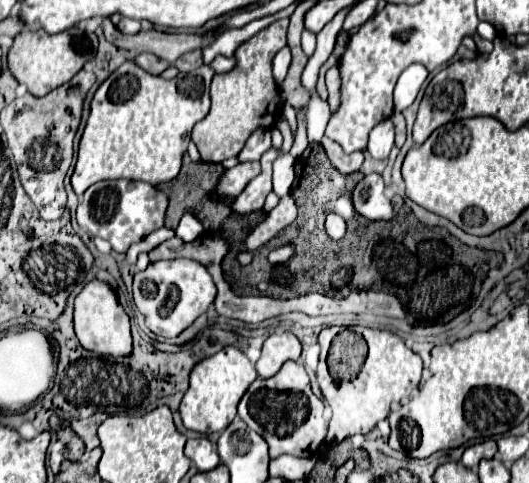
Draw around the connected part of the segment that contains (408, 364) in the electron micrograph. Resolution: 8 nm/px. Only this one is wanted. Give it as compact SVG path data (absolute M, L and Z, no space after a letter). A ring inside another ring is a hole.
M361 329L361 331L369 345L369 355L367 355L363 369L359 371L359 375L353 381L347 381L347 383L337 381L331 375L327 361L325 363L321 361L317 367L319 389L333 411L333 419L329 423L329 433L327 433L327 439L321 445L321 449L341 443L343 439L347 439L351 435L357 435L357 433L365 435L365 433L373 431L373 427L389 415L391 403L401 401L403 397L409 397L409 393L421 381L423 361L415 351L411 351L403 343L403 339L399 335L385 331L385 329Z

